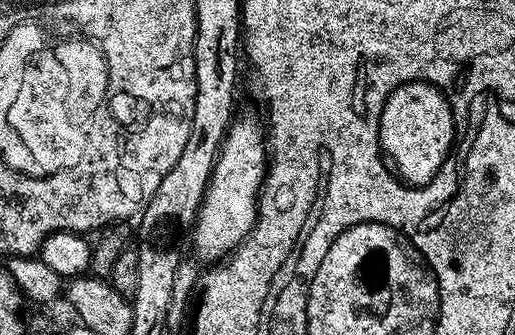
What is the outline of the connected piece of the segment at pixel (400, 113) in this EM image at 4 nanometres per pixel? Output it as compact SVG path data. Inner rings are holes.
M411 80L407 84L400 84L383 106L379 130L387 142L382 143L382 157L390 169L410 186L431 182L437 173L437 168L433 166L421 168L421 144L417 140L449 140L453 136L453 108L445 96L448 95L434 84ZM397 124L401 124L401 128L397 128Z

